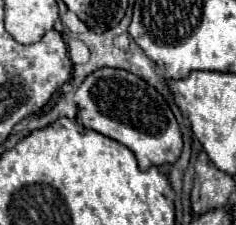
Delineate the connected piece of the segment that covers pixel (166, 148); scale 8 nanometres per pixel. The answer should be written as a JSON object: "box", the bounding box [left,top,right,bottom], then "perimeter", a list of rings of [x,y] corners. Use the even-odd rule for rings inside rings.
{"box":[75,68,181,170],"perimeter":[[[99,68],[91,72],[75,90],[75,104],[79,108],[77,118],[81,124],[125,144],[137,156],[141,170],[173,164],[181,156],[181,130],[167,100],[129,70]]]}

